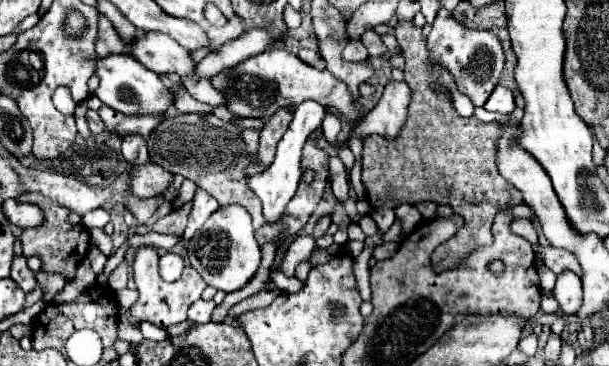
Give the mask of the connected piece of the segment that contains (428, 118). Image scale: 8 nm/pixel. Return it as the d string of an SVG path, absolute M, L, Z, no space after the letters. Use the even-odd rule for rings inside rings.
M400 20L394 34L404 52L404 76L412 92L408 120L396 140L384 140L382 136L368 136L364 140L362 184L366 188L366 200L374 210L434 202L438 206L452 206L452 210L464 218L464 226L454 238L440 244L432 254L432 270L444 272L458 266L468 252L492 244L490 226L496 212L522 204L522 196L496 172L498 122L486 124L476 116L462 118L454 110L450 88L430 68L434 60L430 58L422 28L414 26L412 20ZM434 86L438 86L440 92L436 92Z

